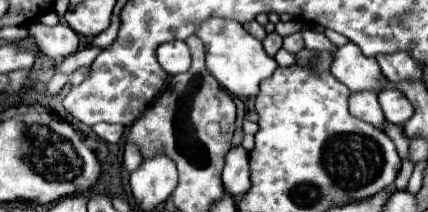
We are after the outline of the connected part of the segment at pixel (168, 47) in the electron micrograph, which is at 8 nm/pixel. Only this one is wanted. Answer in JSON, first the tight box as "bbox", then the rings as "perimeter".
{"bbox":[158,41,190,75],"perimeter":[[[170,41],[158,47],[158,61],[168,75],[178,75],[190,69],[190,49],[184,41]]]}

